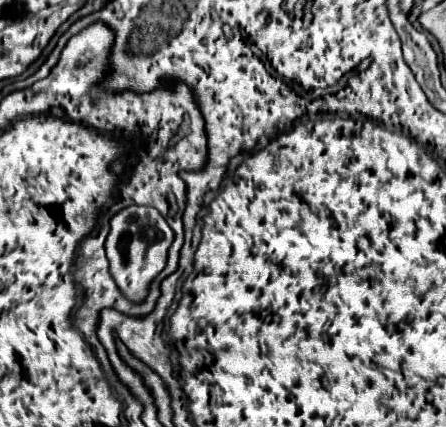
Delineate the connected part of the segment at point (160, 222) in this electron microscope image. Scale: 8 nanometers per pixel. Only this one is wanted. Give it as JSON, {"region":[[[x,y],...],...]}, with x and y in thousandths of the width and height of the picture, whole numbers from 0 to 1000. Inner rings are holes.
{"region":[[[280,485],[249,513],[249,541],[235,564],[240,602],[249,616],[249,639],[262,667],[271,667],[285,696],[298,705],[321,705],[339,653],[348,653],[370,625],[374,583],[388,569],[388,541],[370,508],[343,485]]]}

